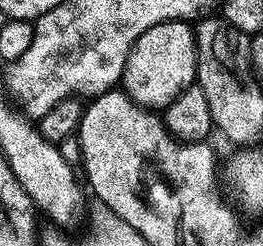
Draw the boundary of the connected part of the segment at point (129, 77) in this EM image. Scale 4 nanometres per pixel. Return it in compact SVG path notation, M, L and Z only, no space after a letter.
M165 20L163 24L144 30L144 34L140 34L140 38L131 46L120 84L126 95L141 108L164 110L182 91L195 83L197 74L198 47L194 45L194 28L184 20Z

